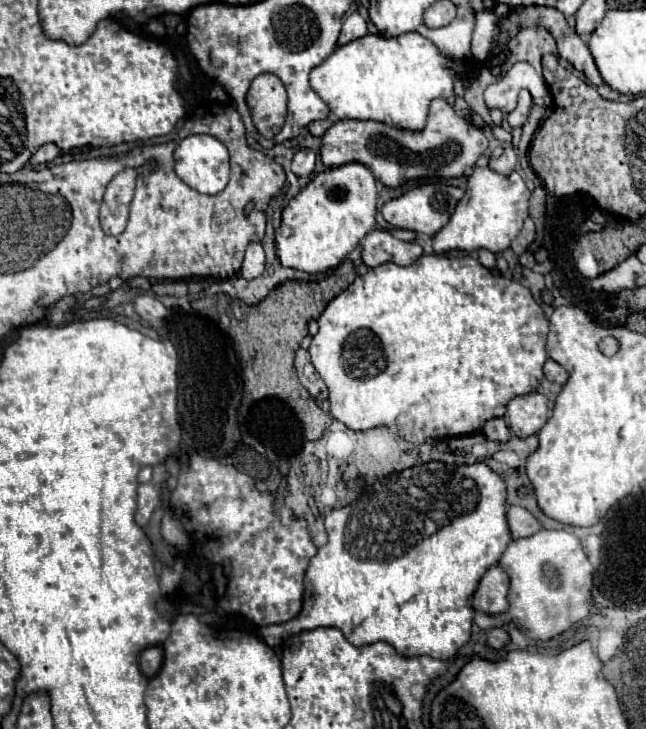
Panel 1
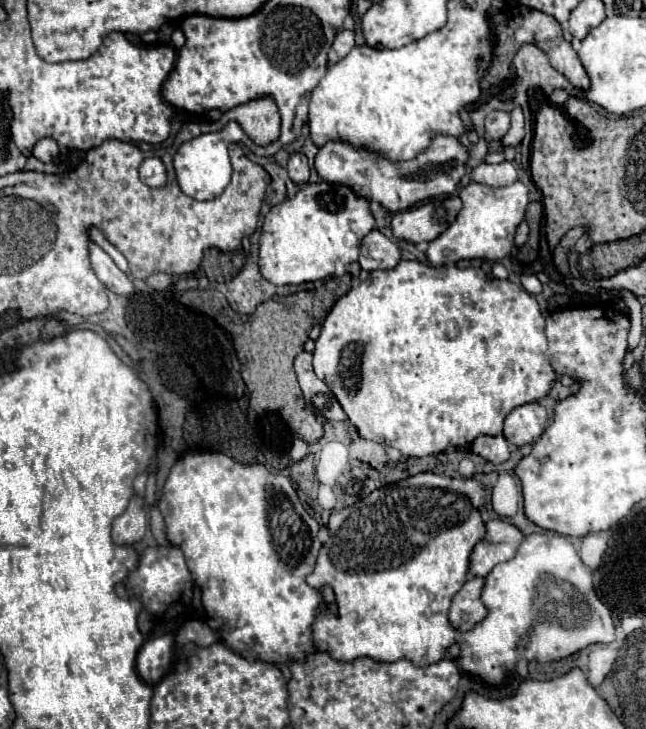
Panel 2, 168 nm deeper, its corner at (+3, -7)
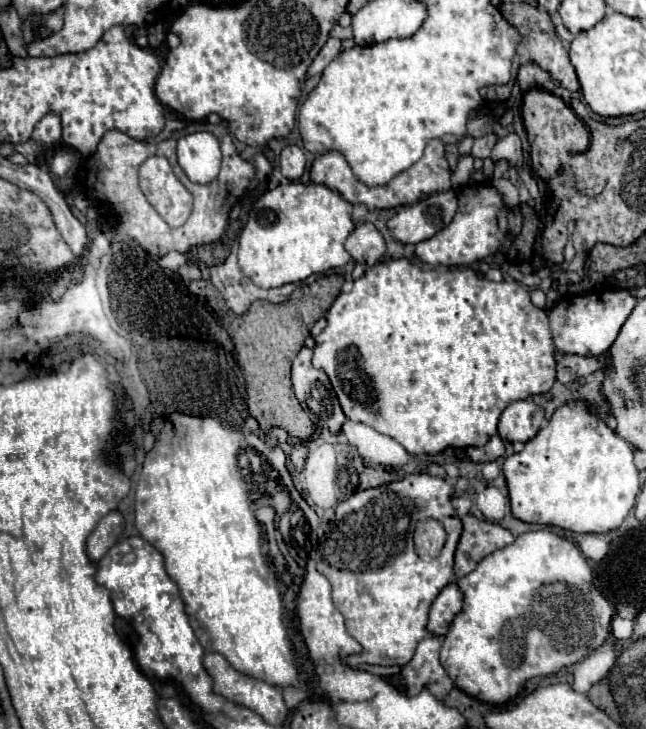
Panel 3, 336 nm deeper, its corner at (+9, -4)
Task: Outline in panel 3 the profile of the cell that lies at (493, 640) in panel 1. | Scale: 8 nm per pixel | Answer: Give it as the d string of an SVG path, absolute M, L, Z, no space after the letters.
M550 530L520 534L510 546L486 556L474 572L458 578L458 586L464 592L464 608L446 634L440 662L460 690L488 704L508 702L528 678L554 674L562 666L582 660L610 636L614 608L592 584L588 560L572 542Z

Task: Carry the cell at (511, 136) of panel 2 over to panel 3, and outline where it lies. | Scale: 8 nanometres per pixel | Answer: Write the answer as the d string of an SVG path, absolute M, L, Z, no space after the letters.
M510 132L506 136L502 136L494 150L492 150L492 160L508 160L512 166L520 166L522 164L522 146L520 146L520 138L516 132Z

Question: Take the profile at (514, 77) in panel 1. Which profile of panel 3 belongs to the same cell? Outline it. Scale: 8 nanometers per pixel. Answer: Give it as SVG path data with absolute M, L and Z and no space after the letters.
M484 134L484 136L476 138L470 154L472 154L474 158L488 158L488 156L490 156L492 146L496 144L496 140L498 140L498 136L496 136L496 134Z

